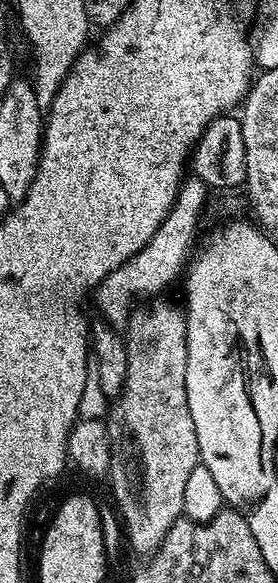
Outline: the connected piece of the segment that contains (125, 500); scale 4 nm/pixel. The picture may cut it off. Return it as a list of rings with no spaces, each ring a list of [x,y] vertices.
[[[155,299],[150,303],[144,304],[147,305],[142,309],[142,307],[136,308],[132,312],[131,320],[127,322],[125,326],[125,344],[127,346],[127,358],[129,359],[129,371],[127,372],[127,387],[119,394],[117,400],[110,406],[109,412],[105,417],[105,424],[107,427],[107,434],[111,440],[111,468],[109,470],[109,478],[111,477],[111,493],[115,496],[115,502],[113,502],[114,508],[117,510],[120,518],[121,524],[125,530],[126,540],[129,542],[130,548],[131,545],[139,553],[144,553],[144,555],[150,555],[156,553],[161,547],[161,543],[165,539],[165,535],[169,531],[169,527],[173,527],[173,523],[179,520],[180,517],[184,516],[183,511],[183,500],[185,499],[185,482],[189,479],[189,475],[193,472],[193,467],[197,467],[201,462],[199,459],[199,448],[197,447],[197,427],[193,427],[193,415],[189,415],[189,399],[185,395],[185,363],[187,362],[187,314],[178,304],[174,305],[171,301],[159,301],[163,299]]]

